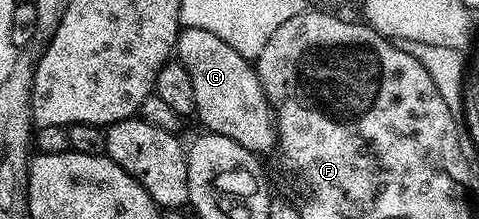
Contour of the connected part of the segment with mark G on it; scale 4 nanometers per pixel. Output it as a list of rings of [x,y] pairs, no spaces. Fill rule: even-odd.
[[[196,27],[180,30],[177,59],[185,65],[185,69],[189,69],[195,98],[194,114],[199,115],[210,134],[229,137],[229,141],[237,141],[237,145],[254,151],[260,157],[266,156],[266,151],[276,150],[275,113],[265,97],[259,72],[252,60],[241,57],[241,53],[237,53],[233,45],[225,45],[221,37]]]

